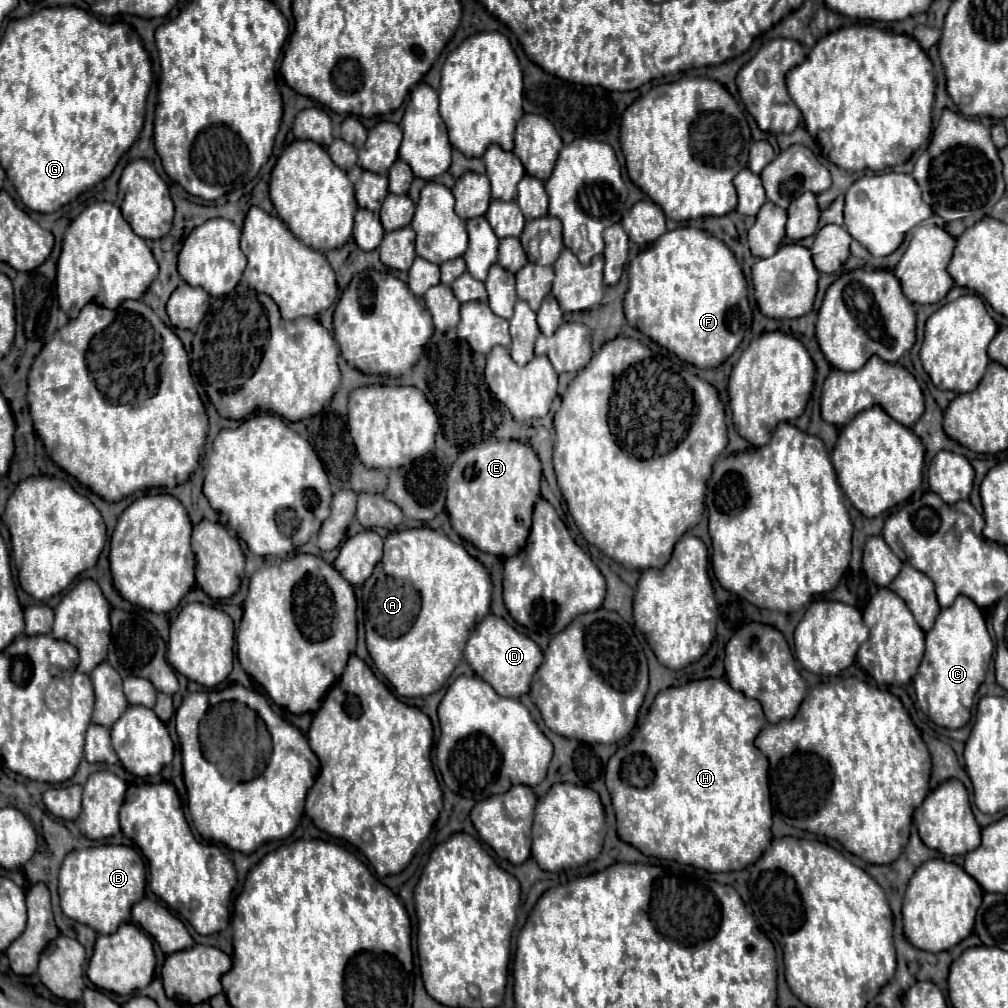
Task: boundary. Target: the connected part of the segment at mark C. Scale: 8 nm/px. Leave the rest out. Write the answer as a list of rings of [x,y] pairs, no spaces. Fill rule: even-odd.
[[[959,595],[951,607],[941,609],[933,629],[925,635],[925,661],[933,667],[927,703],[929,719],[935,725],[959,729],[969,721],[974,697],[985,679],[994,651],[995,645],[987,631],[986,618],[969,597]]]

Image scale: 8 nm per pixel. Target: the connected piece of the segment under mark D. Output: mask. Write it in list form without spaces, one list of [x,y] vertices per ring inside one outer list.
[[[489,613],[473,629],[473,633],[467,641],[467,647],[465,647],[465,661],[501,697],[519,697],[529,691],[531,679],[543,661],[543,653],[535,641],[531,641],[527,635],[515,631],[503,617]]]

